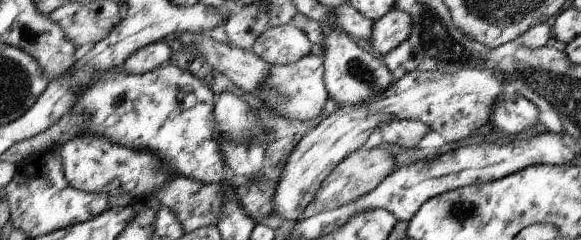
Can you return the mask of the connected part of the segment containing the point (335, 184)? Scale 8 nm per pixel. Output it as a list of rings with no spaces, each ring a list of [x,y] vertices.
[[[364,146],[362,149],[355,151],[343,162],[339,162],[334,172],[326,179],[317,197],[307,206],[303,212],[304,219],[315,217],[317,214],[339,209],[341,206],[358,201],[360,197],[376,190],[393,172],[395,166],[394,157],[386,150],[385,146],[378,148],[369,148]]]

